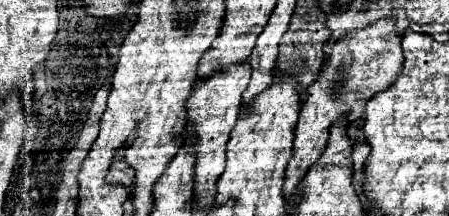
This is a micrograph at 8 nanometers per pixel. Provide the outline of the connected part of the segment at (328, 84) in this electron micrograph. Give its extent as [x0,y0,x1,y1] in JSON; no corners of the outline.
[283,18,403,198]

